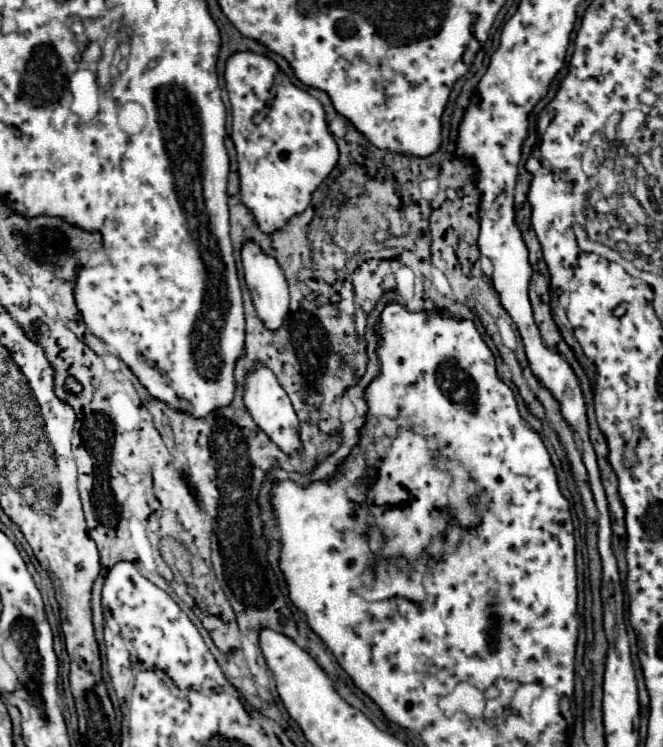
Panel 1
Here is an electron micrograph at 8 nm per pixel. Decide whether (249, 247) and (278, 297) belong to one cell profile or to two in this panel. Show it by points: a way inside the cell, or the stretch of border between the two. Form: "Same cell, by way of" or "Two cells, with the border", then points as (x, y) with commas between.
Same cell, by way of (253, 266)

